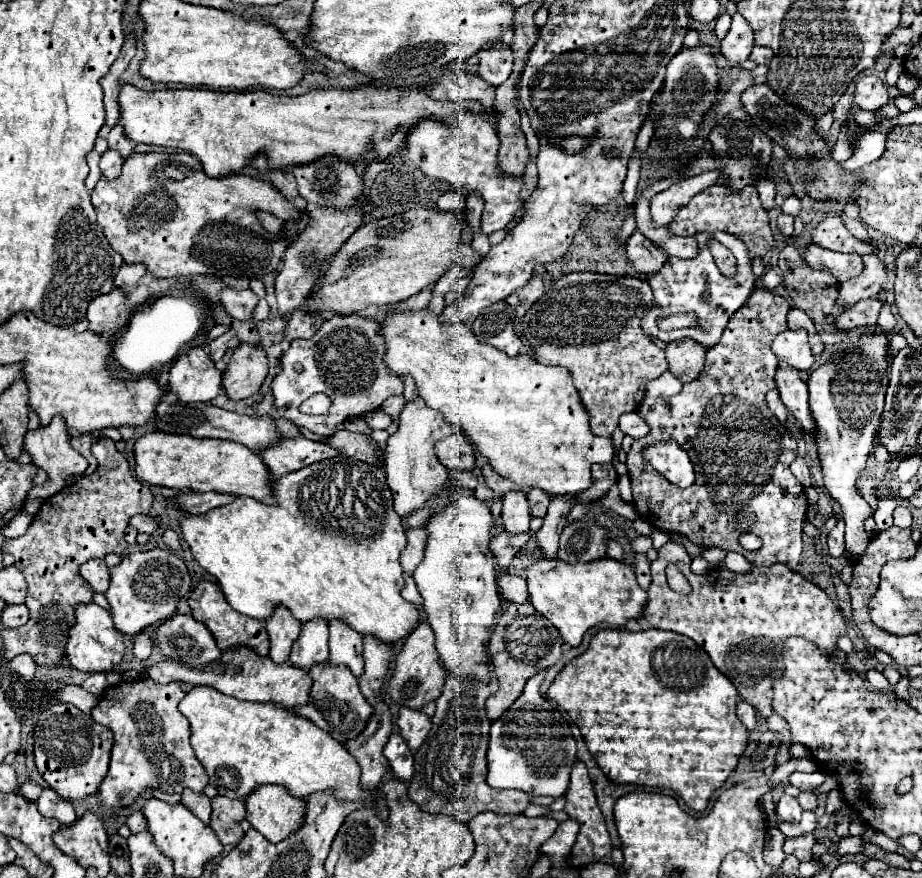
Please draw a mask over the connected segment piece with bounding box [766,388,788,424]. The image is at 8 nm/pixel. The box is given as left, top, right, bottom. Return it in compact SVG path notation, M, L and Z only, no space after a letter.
M776 388L768 392L766 402L768 402L770 410L772 410L772 412L778 416L778 420L780 420L782 424L786 424L786 420L788 420L788 410L784 408L784 404L782 404L782 400L780 400L780 396L778 396L778 392L776 392Z

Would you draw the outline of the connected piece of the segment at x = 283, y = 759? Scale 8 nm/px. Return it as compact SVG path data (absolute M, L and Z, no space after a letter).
M194 686L178 710L188 718L192 748L220 796L244 798L262 784L280 784L298 798L334 788L338 800L376 800L380 792L360 788L360 766L354 756L312 720L298 716L282 704L230 700L212 686Z

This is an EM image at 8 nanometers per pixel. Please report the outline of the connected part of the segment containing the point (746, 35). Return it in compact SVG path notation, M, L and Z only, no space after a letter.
M734 14L730 32L722 40L720 54L724 54L734 64L742 64L744 60L748 60L752 48L754 48L754 32L748 26L748 20L744 20L744 16L740 14Z

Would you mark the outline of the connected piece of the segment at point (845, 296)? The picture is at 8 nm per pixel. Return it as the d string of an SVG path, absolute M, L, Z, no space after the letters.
M862 256L864 272L856 276L856 280L848 280L840 284L840 300L842 304L856 304L864 298L872 298L880 294L888 282L888 268L878 256Z

